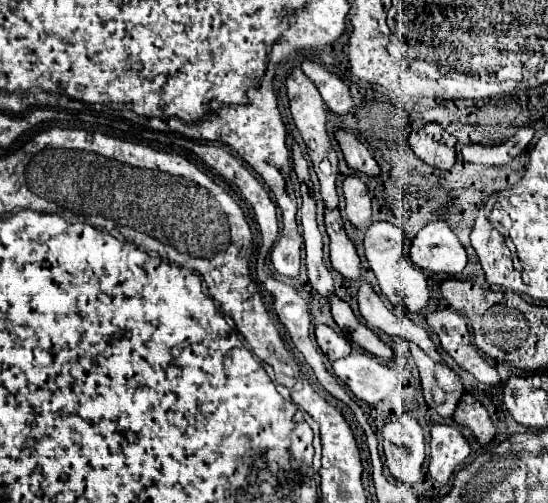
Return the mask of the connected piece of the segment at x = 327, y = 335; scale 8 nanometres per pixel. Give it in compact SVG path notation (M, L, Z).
M316 326L314 334L316 334L318 346L320 346L322 352L328 356L330 362L338 360L340 356L350 354L350 350L352 350L352 348L350 348L350 342L348 342L344 336L340 336L338 332L334 332L330 326Z

